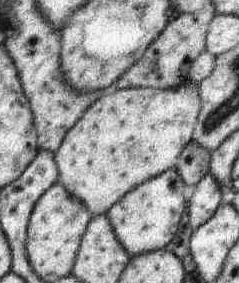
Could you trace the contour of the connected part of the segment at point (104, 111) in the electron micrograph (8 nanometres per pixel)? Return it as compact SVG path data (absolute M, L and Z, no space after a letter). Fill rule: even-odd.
M188 80L183 85L173 89L162 90L153 89L152 87L132 87L127 89L112 88L104 92L100 98L96 99L83 112L80 120L72 125L72 128L64 135L62 146L55 152L59 172L57 182L67 190L68 194L76 197L92 215L105 215L129 190L136 188L141 182L146 182L149 178L154 178L156 175L175 168L180 154L188 146L188 143L193 140L193 130L201 113L201 100L198 88L198 83Z

